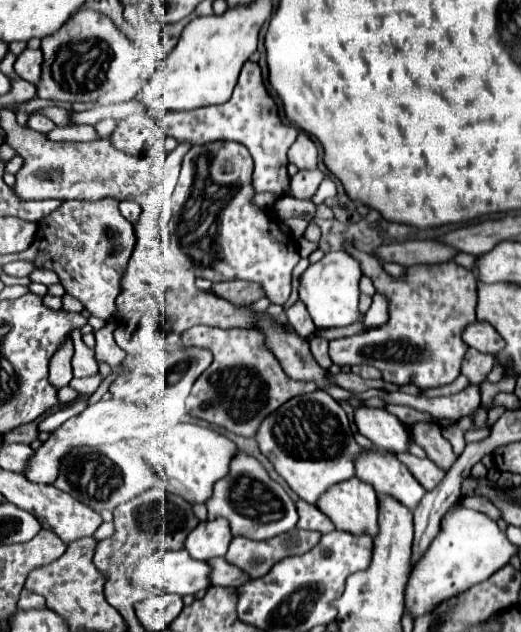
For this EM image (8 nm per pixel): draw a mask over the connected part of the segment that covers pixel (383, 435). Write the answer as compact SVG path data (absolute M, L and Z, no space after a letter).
M357 407L355 409L355 425L361 435L365 435L375 447L383 447L391 453L407 451L411 443L411 435L407 427L389 411L385 409L371 409L371 407Z

